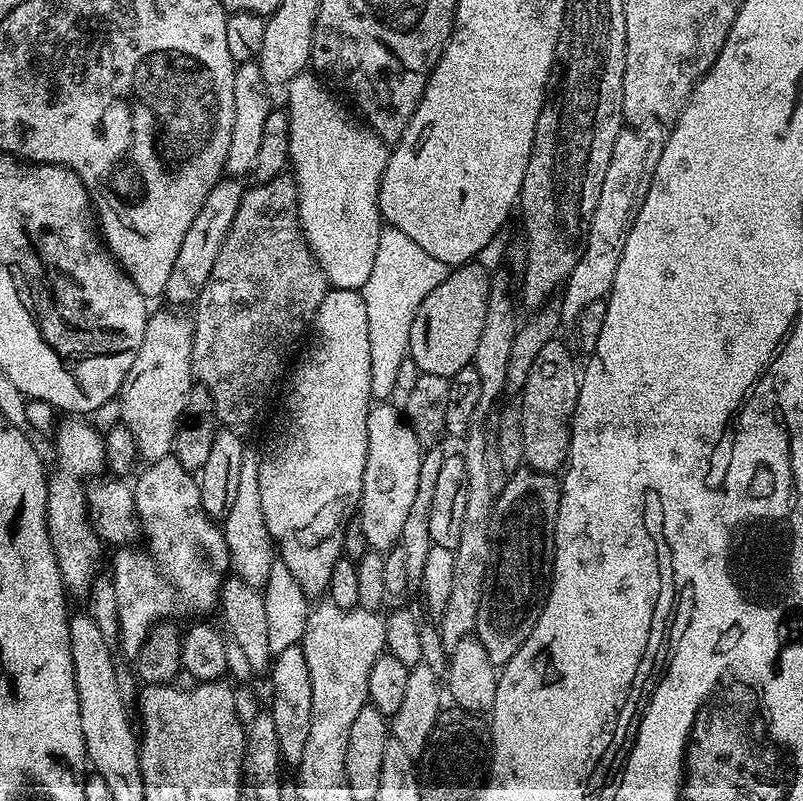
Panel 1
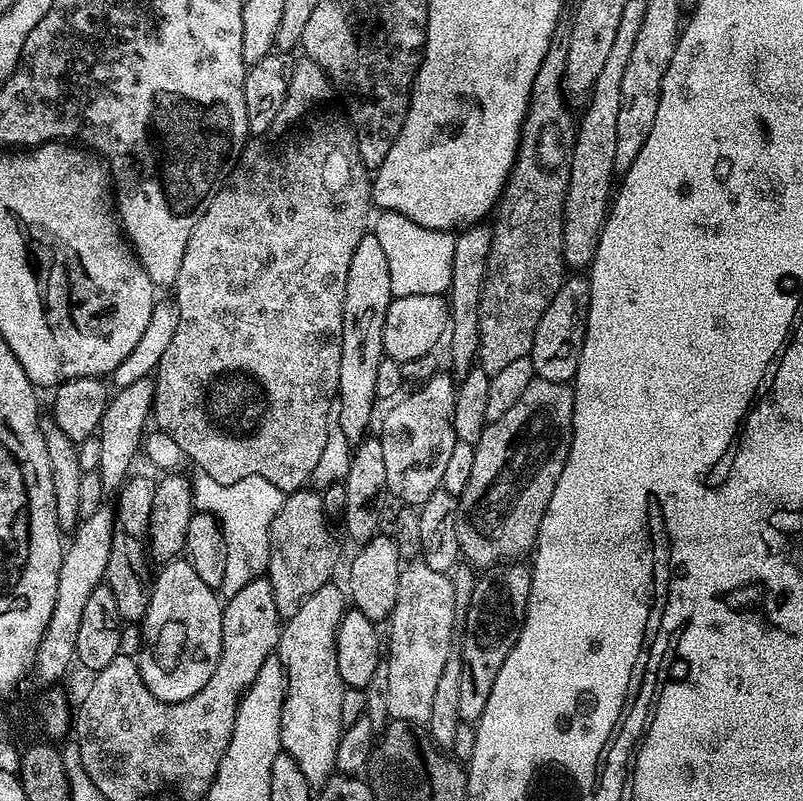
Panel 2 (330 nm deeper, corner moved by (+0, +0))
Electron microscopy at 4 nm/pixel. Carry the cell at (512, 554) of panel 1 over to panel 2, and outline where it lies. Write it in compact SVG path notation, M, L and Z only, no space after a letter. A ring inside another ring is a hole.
M501 562L487 569L488 585L484 592L473 592L470 602L466 605L465 614L462 616L462 628L464 624L464 650L462 650L464 677L459 691L459 705L461 706L460 718L464 722L479 721L480 716L486 710L486 702L490 698L490 690L494 690L494 678L498 678L498 670L502 670L502 662L514 650L514 646L520 637L520 631L526 618L528 599L532 589L532 573L527 563L524 562Z

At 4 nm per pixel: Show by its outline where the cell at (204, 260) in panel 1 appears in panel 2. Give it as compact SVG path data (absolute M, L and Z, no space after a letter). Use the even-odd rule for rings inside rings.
M147 378L138 382L130 382L130 386L119 389L109 399L108 409L102 414L98 433L101 442L98 471L102 478L102 490L105 494L117 493L133 471L131 469L132 459L135 458L136 452L138 456L141 451L142 441L145 439L146 429L149 427L147 424L150 424L155 389L155 383Z

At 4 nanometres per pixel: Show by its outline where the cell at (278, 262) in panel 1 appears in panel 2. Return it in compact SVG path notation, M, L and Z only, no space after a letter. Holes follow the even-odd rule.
M300 58L300 61L295 61L292 64L292 77L290 78L288 93L286 94L286 102L282 102L282 110L278 110L278 118L274 118L274 126L270 126L267 135L271 138L253 139L245 147L243 154L240 155L240 160L236 163L236 169L212 193L202 218L198 218L198 226L194 226L194 230L190 234L190 242L186 242L186 254L182 254L182 266L178 266L178 278L174 285L174 291L176 291L174 299L178 306L180 321L178 322L178 330L174 330L174 338L170 338L170 346L166 346L166 354L162 354L160 364L156 367L154 373L156 389L152 399L152 416L154 417L155 427L159 431L165 432L170 438L174 438L174 442L178 442L181 453L187 459L189 456L197 464L195 467L199 471L210 474L210 478L214 478L214 482L229 484L230 482L242 482L242 478L257 476L258 478L266 478L266 482L274 482L274 486L278 486L281 492L287 494L289 492L301 491L309 483L312 471L322 455L322 450L326 447L327 420L334 415L334 401L338 396L338 370L342 362L342 318L344 317L344 303L346 302L346 274L350 274L350 258L354 258L354 249L358 247L358 242L362 242L362 238L369 235L370 216L368 220L368 211L373 211L374 205L372 203L370 172L369 169L364 167L356 149L356 133L353 125L350 123L345 109L341 107L337 97L334 95L332 81L329 80L328 75L322 70L322 66L318 66L313 60Z

